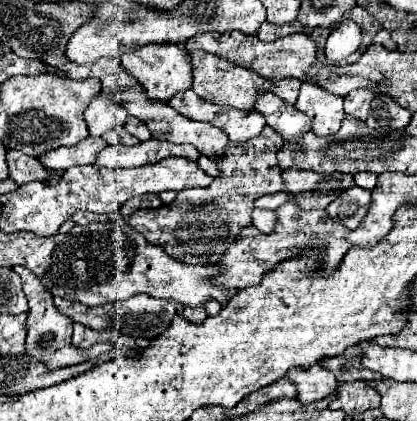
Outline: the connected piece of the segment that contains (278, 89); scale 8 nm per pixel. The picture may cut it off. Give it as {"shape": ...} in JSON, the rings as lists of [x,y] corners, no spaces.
{"shape":[[[286,78],[282,82],[276,82],[276,84],[270,84],[268,82],[268,90],[282,96],[282,100],[286,100],[288,104],[294,104],[294,100],[298,98],[298,90],[300,90],[302,82],[300,80],[294,80],[294,78]]]}

